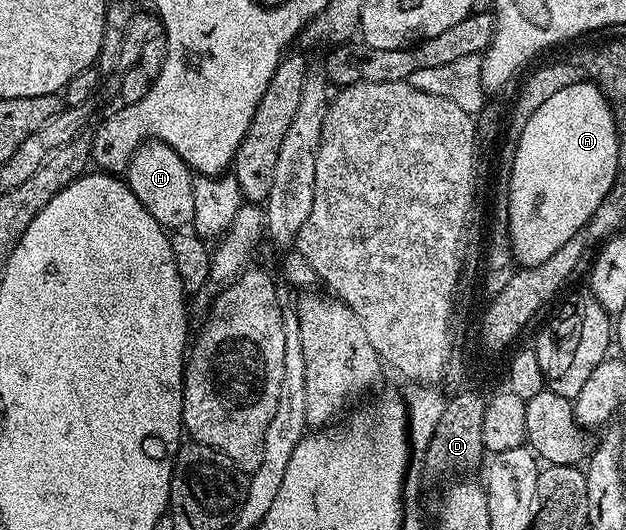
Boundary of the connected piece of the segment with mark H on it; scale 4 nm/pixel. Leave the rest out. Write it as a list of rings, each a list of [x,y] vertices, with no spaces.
[[[148,140],[132,154],[124,173],[132,194],[140,198],[144,210],[156,218],[167,230],[182,230],[193,225],[193,184],[195,173],[186,165],[184,158],[158,140]]]

